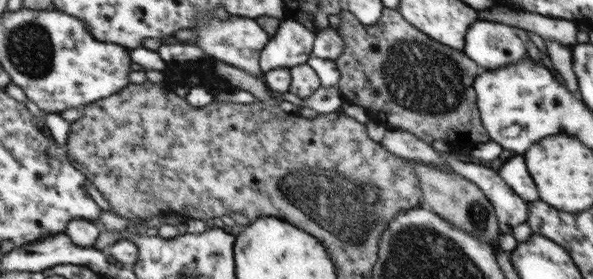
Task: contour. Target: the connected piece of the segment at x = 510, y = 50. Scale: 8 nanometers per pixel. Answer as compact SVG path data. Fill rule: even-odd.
M481 20L468 29L463 51L480 68L498 69L529 56L529 41L526 31L518 27Z

